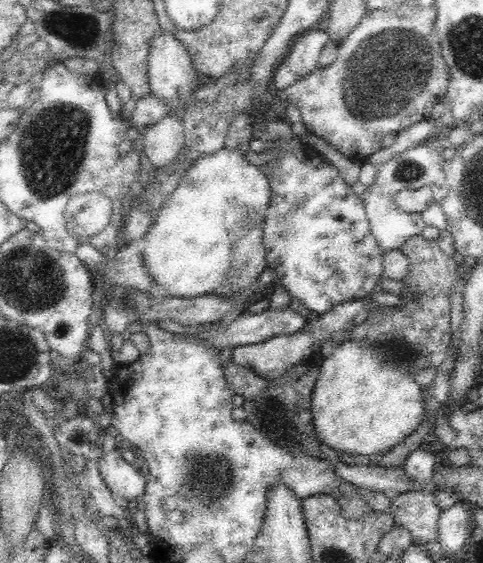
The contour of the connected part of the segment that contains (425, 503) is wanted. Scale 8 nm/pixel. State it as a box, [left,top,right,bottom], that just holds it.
[388,491,442,546]

